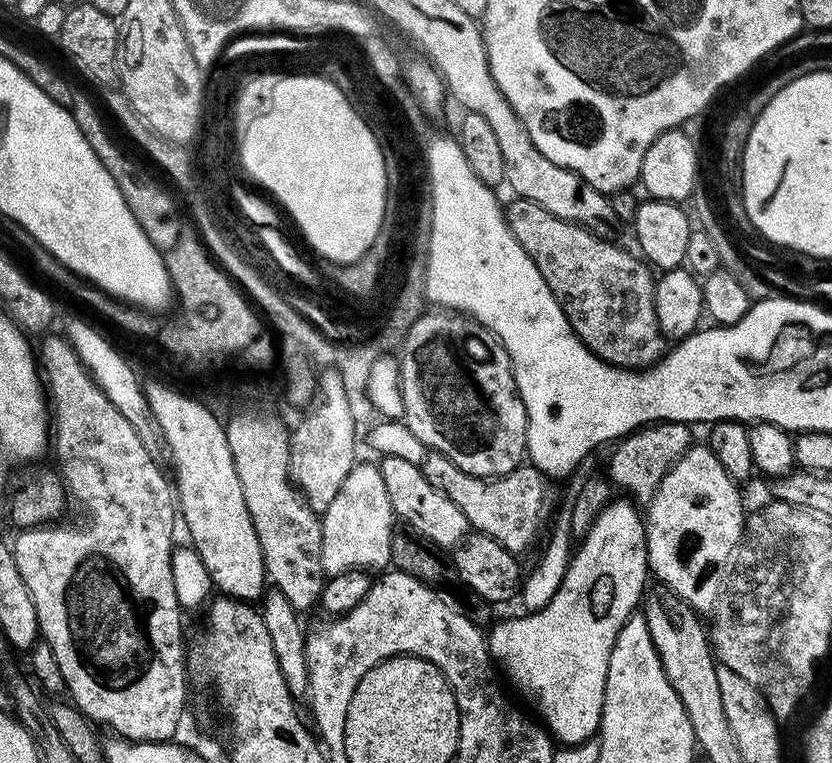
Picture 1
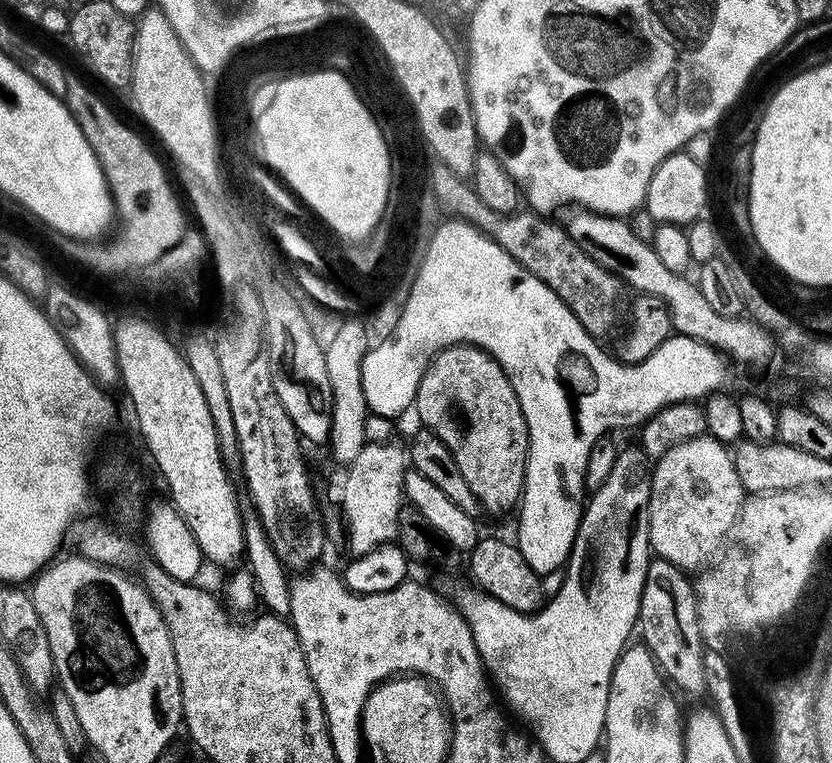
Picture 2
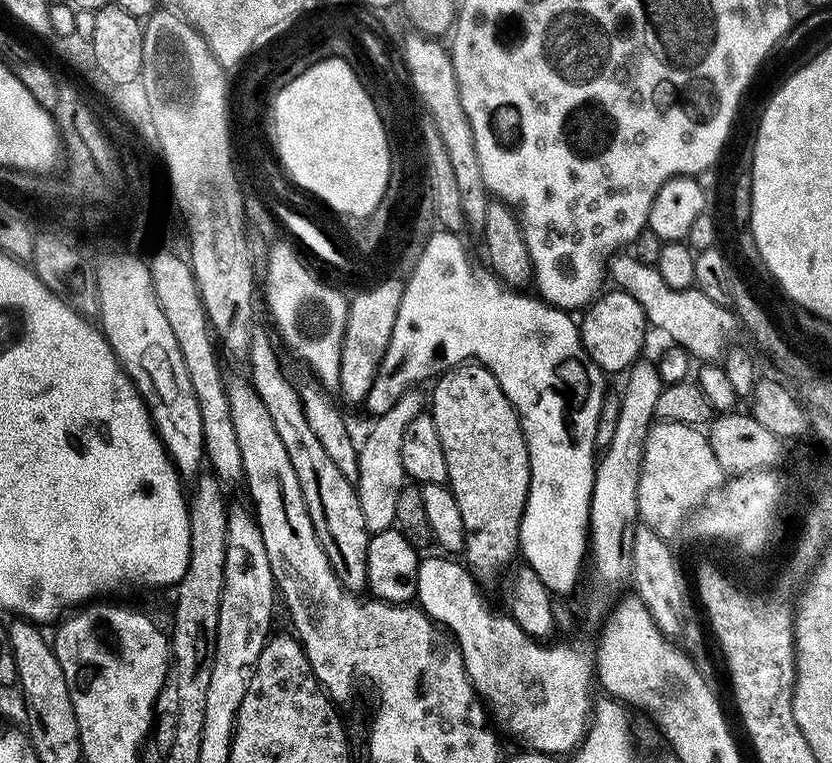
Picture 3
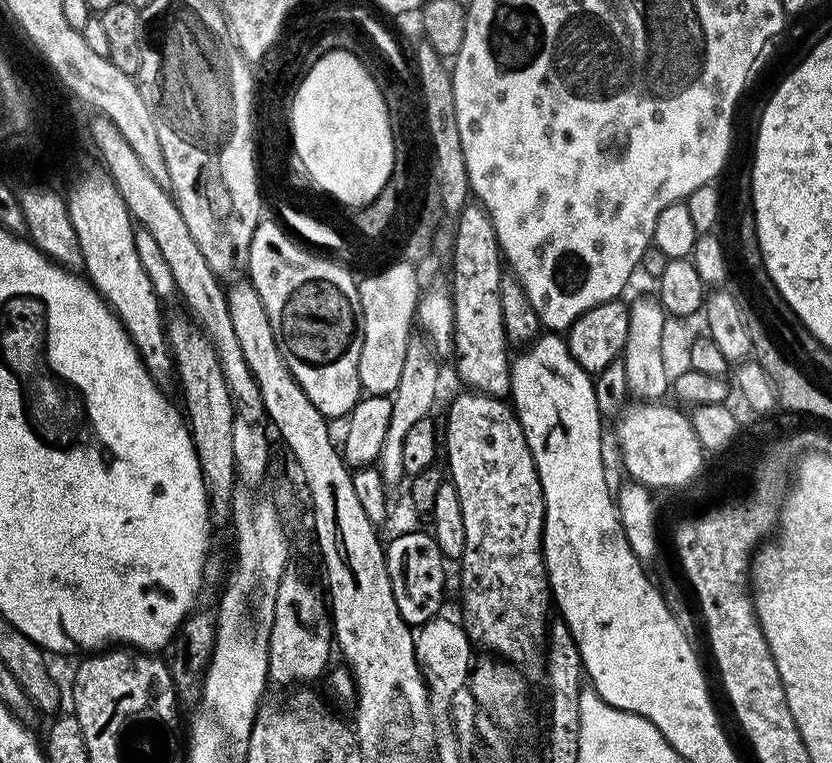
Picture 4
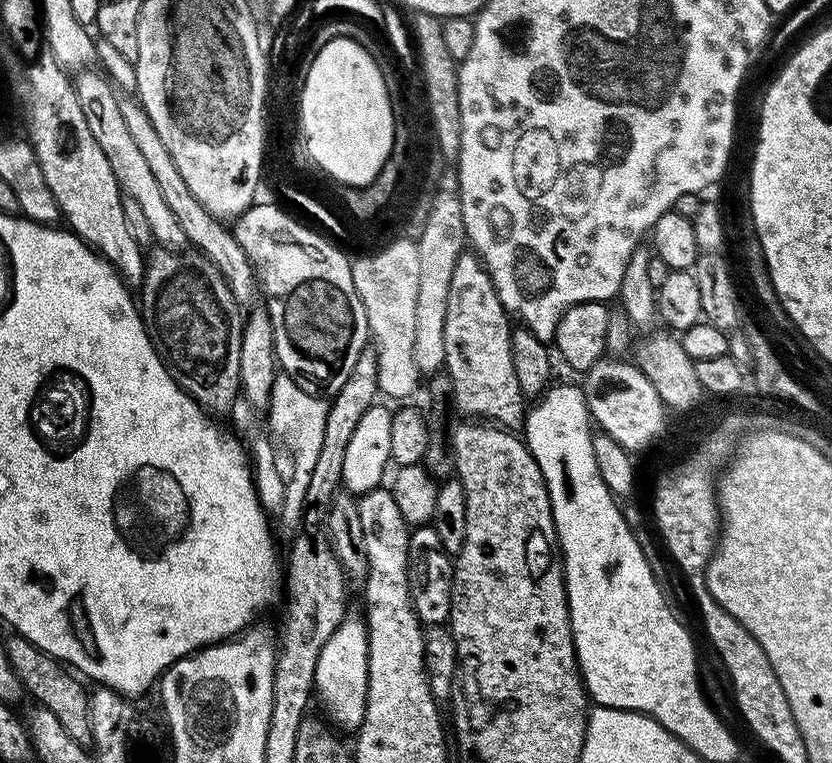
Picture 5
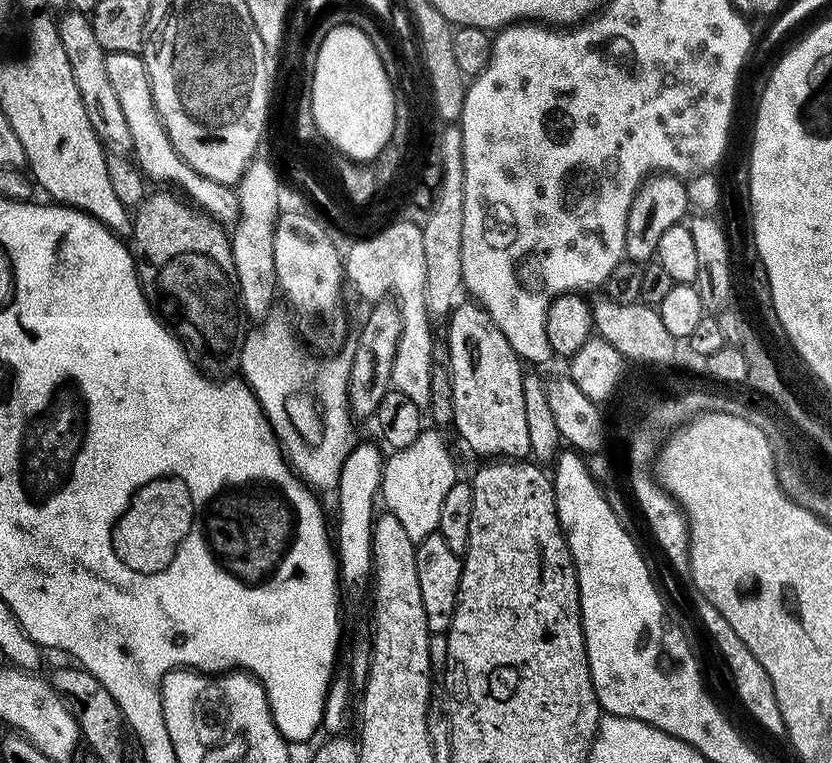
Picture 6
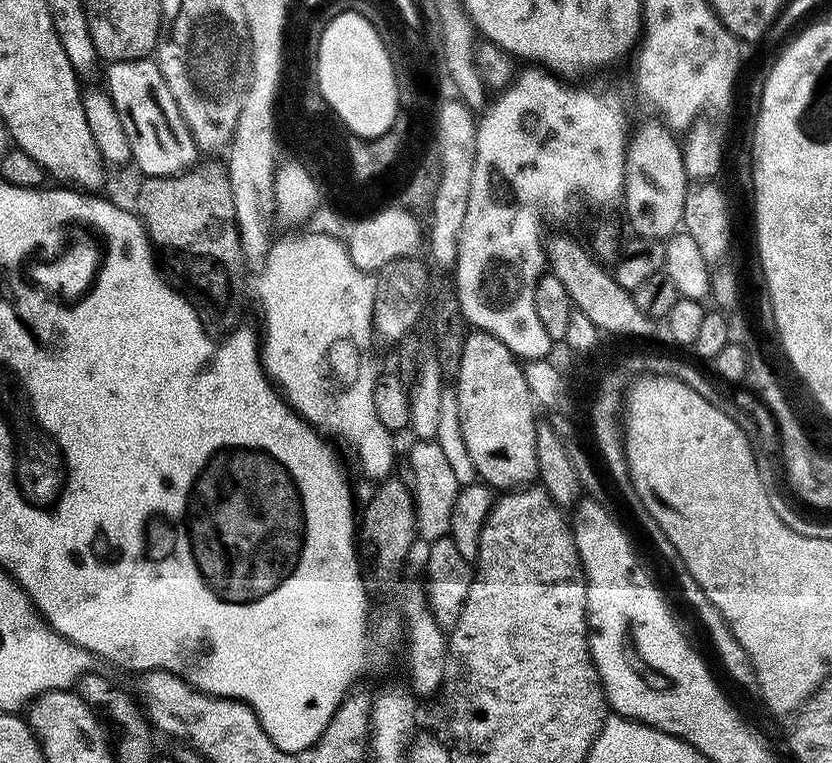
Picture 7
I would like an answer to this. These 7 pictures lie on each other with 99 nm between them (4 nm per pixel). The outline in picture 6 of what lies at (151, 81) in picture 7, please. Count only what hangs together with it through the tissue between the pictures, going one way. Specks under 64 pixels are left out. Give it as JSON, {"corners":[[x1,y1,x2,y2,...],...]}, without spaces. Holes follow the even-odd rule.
{"corners":[[133,52,108,53,106,74,113,85,114,94,121,103,126,126,129,127,132,156,136,166,149,181,176,184,190,196,188,197,207,215,219,221,226,228,235,227,240,218,240,206,237,191,229,184,214,181,198,174,196,170,181,158,173,148,169,136,165,133,164,124,153,104,152,91,148,84,148,71,141,55]]}

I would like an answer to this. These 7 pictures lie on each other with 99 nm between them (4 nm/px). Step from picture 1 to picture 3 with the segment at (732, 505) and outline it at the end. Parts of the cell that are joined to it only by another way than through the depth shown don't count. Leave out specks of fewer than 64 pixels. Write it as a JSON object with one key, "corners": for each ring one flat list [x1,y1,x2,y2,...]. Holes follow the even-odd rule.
{"corners":[[657,421,648,429,646,446,643,450,642,470,638,484,639,521,653,529,665,540,682,516,691,513,692,506,698,506,706,495,719,491,726,480,726,473,721,469,718,458,709,444,707,435,695,425]]}

